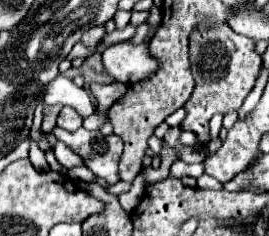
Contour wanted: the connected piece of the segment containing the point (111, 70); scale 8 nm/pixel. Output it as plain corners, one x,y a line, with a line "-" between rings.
119,42
103,52
103,66
113,80
135,84
155,74
161,68
161,62
149,52
147,44

